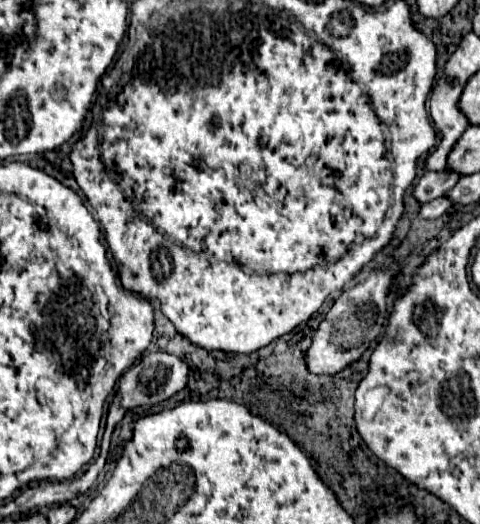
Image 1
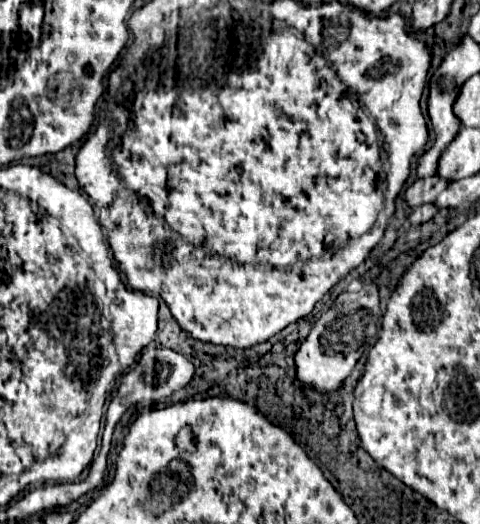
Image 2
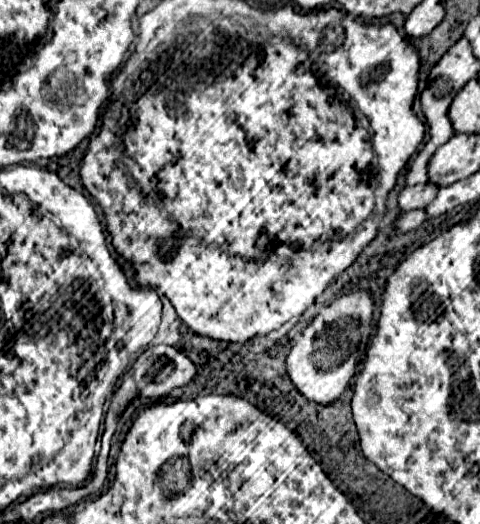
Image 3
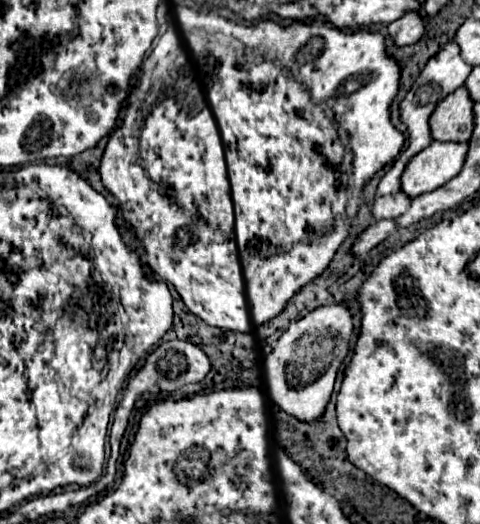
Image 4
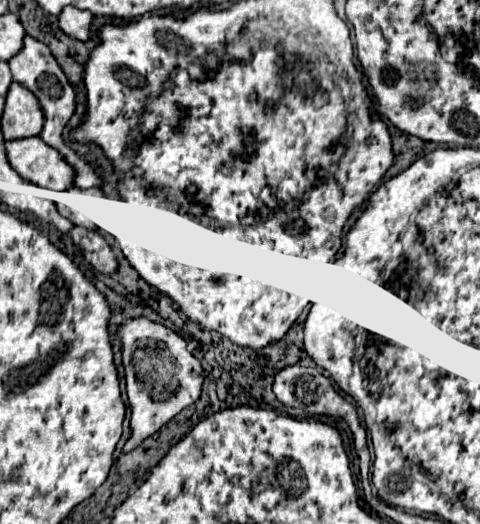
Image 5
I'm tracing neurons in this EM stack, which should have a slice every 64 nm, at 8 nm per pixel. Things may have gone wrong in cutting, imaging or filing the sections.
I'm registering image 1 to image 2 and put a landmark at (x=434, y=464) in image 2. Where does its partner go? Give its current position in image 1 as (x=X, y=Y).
(x=434, y=464)

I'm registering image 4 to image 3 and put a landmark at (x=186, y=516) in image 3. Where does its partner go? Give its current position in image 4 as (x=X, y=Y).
(x=201, y=512)

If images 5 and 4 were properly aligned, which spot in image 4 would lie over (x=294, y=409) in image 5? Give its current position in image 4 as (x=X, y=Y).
(x=189, y=385)

